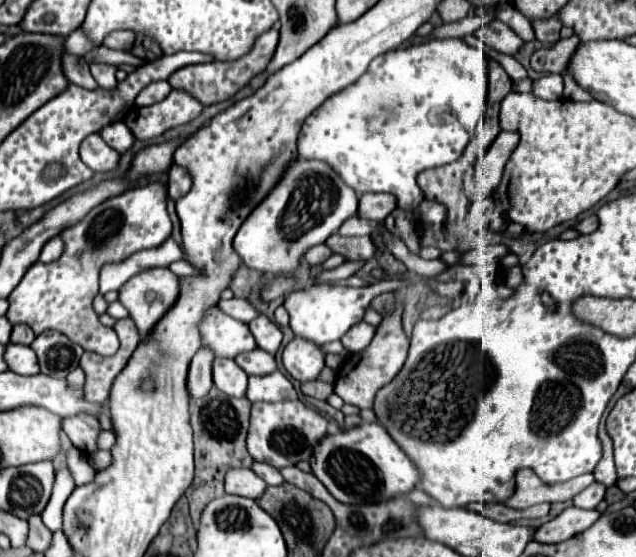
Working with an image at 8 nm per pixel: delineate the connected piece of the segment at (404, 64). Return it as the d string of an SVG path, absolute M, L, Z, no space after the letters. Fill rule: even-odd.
M460 38L430 40L418 46L398 48L374 58L360 82L328 98L320 110L304 120L298 156L328 162L358 196L364 192L388 192L396 196L402 210L414 210L424 200L416 176L426 168L444 166L462 156L484 116L486 96L488 56L482 50Z

